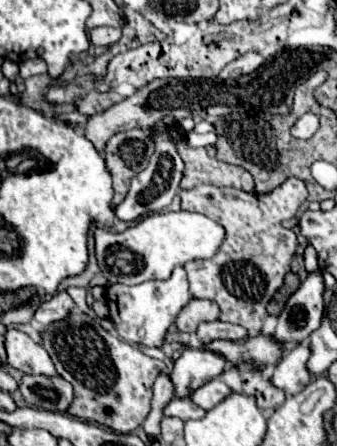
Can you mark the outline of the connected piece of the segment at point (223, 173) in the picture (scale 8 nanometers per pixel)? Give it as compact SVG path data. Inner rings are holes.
M177 138L177 152L185 162L183 178L179 184L181 190L189 190L199 184L213 184L253 192L253 176L245 168L221 162L219 158L209 156L205 148L191 148L187 138Z

